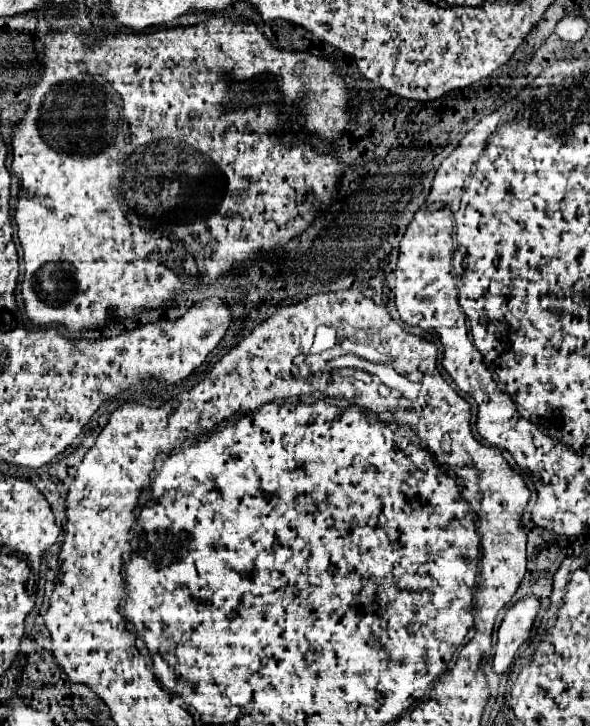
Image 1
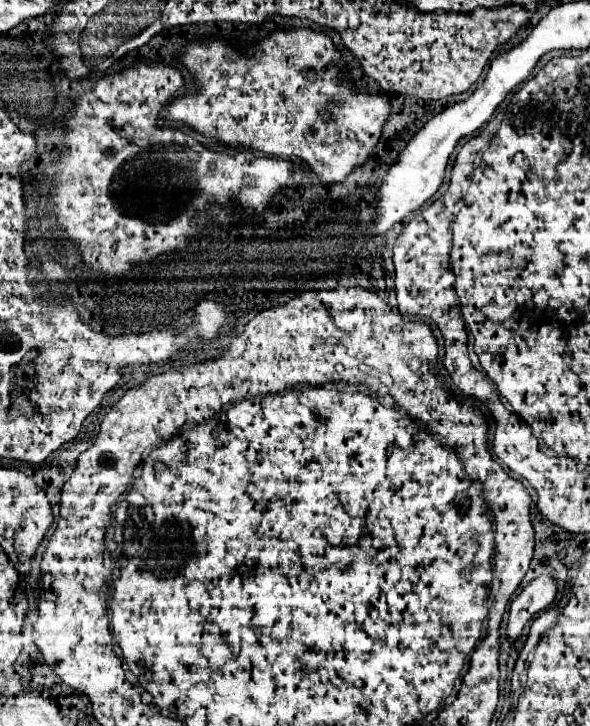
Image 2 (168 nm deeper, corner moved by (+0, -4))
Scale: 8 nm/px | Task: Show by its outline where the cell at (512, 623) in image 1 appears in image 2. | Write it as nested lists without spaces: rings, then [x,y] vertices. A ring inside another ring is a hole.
[[[539,575],[533,579],[513,601],[509,609],[507,635],[509,639],[517,639],[523,627],[537,611],[545,611],[557,595],[557,579],[553,575]]]

